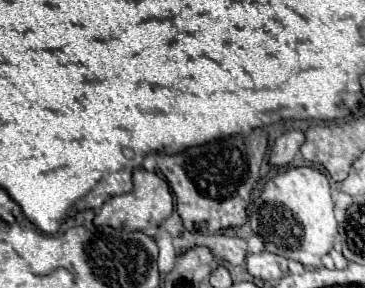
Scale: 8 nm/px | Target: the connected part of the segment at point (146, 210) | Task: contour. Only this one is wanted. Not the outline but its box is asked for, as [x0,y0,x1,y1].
[94,167,174,231]

